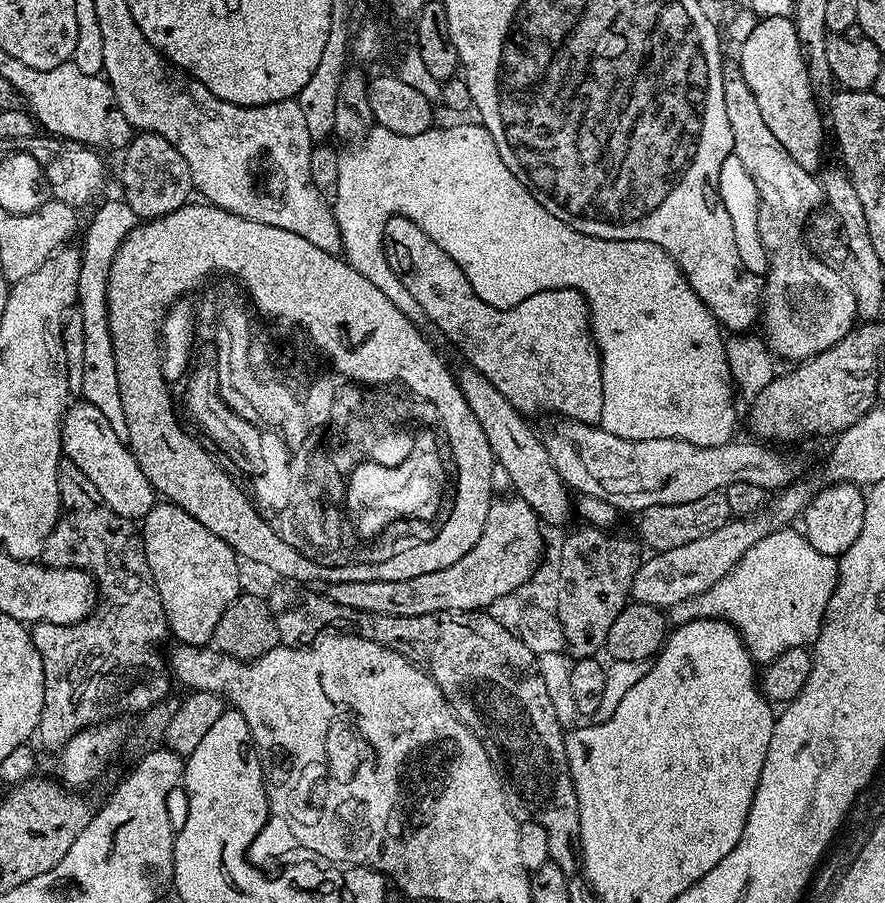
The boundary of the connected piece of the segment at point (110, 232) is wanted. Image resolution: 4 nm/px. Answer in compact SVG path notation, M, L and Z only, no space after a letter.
M116 198L103 201L98 207L81 247L77 307L80 308L78 318L83 322L83 370L81 395L83 399L105 414L117 437L127 443L129 431L126 427L125 414L122 411L121 395L118 391L118 374L114 361L113 342L110 340L108 303L106 290L108 276L121 243L136 227L139 227L140 217L134 214L123 199Z

